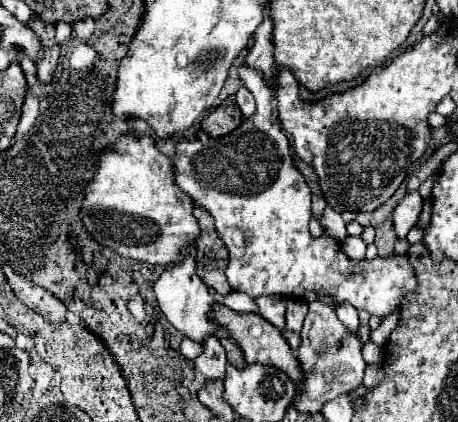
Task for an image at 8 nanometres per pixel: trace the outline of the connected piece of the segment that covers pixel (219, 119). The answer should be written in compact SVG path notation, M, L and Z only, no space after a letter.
M226 98L212 114L208 114L204 120L202 120L202 130L212 136L212 138L218 138L218 136L224 136L228 132L232 132L236 126L240 126L240 122L244 120L240 108L236 106L234 98Z

